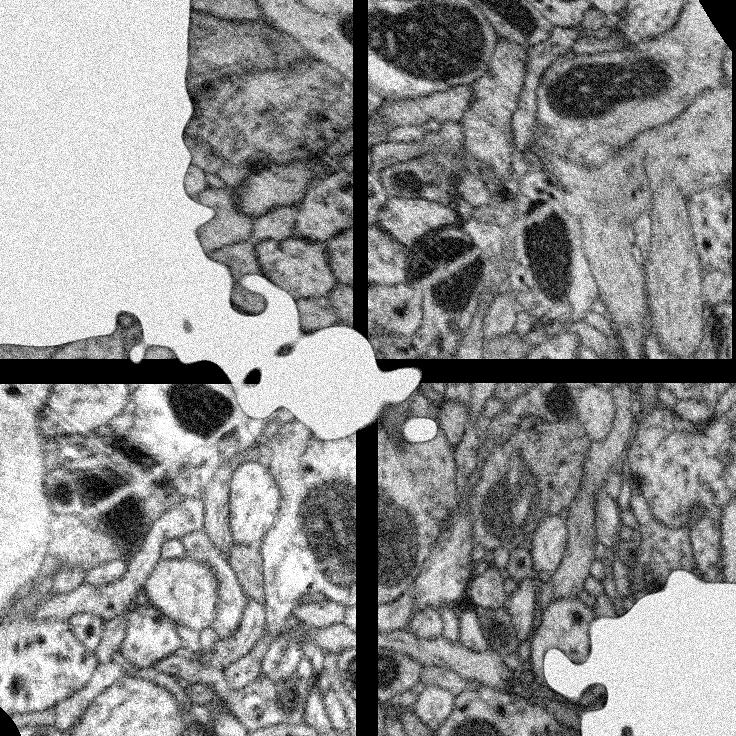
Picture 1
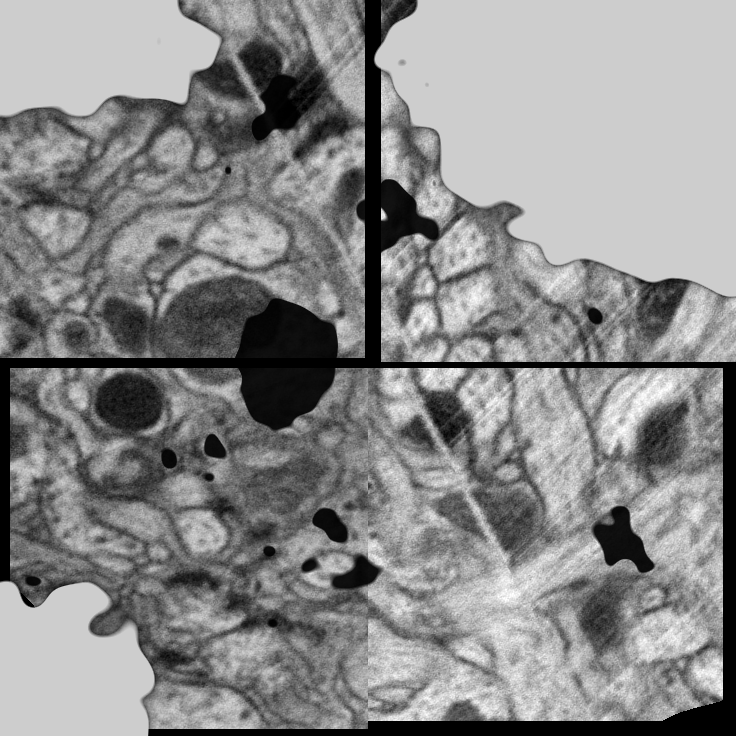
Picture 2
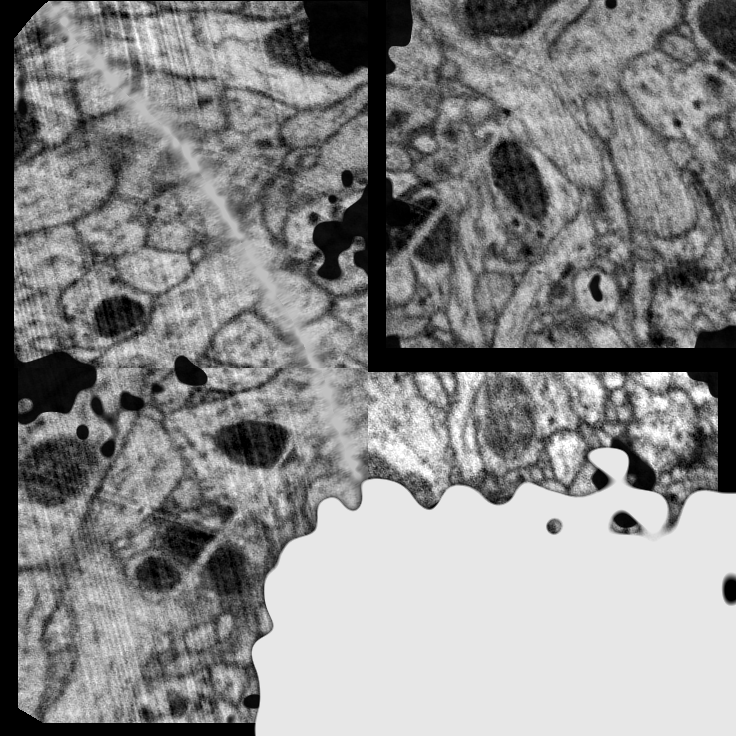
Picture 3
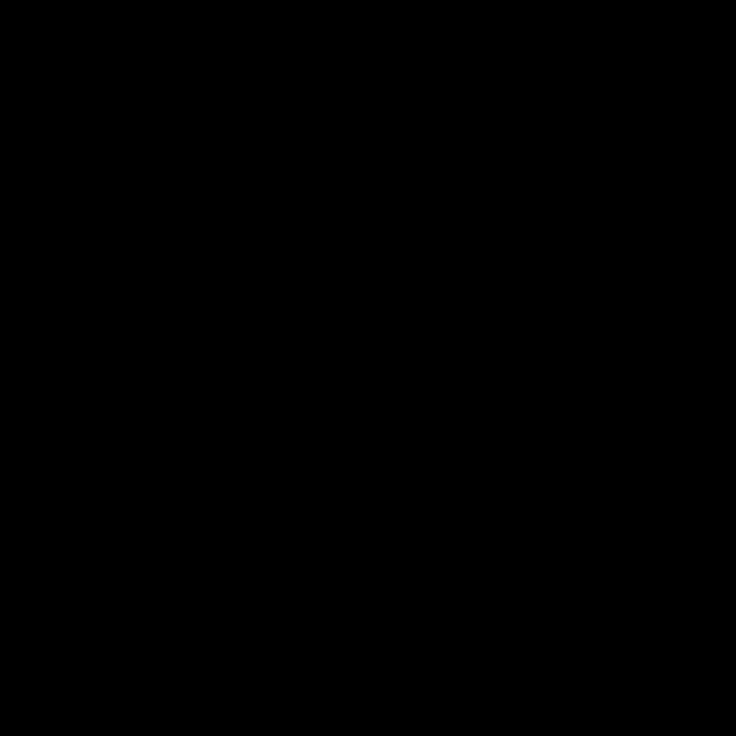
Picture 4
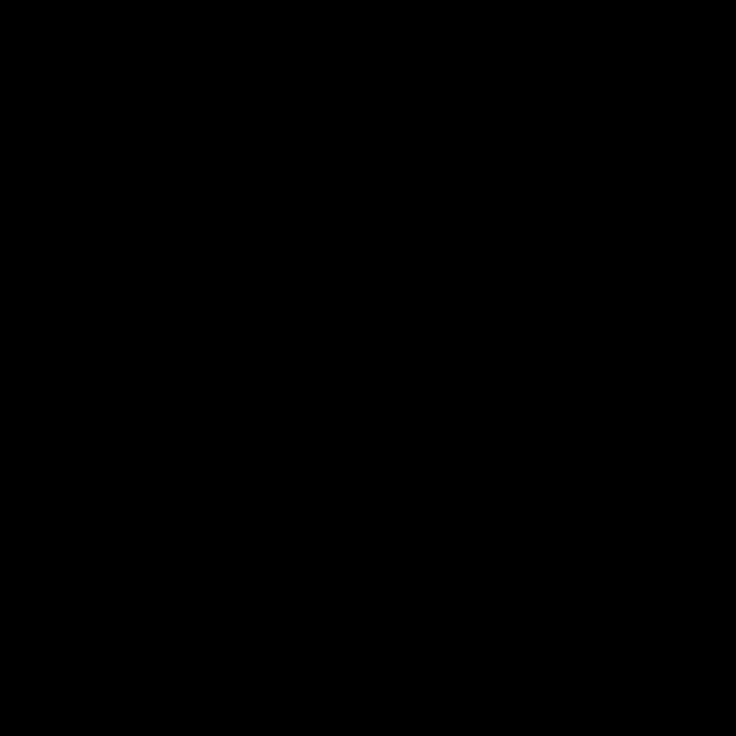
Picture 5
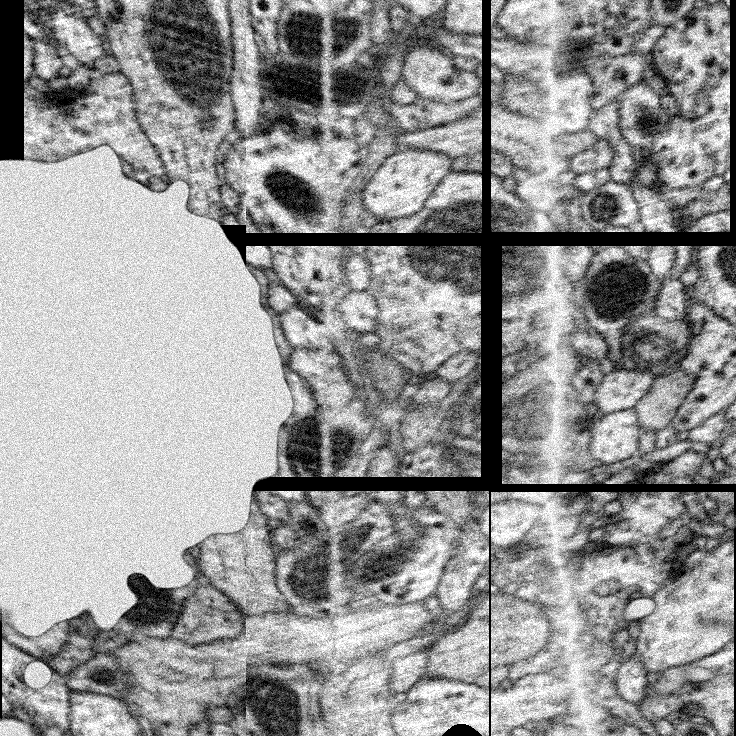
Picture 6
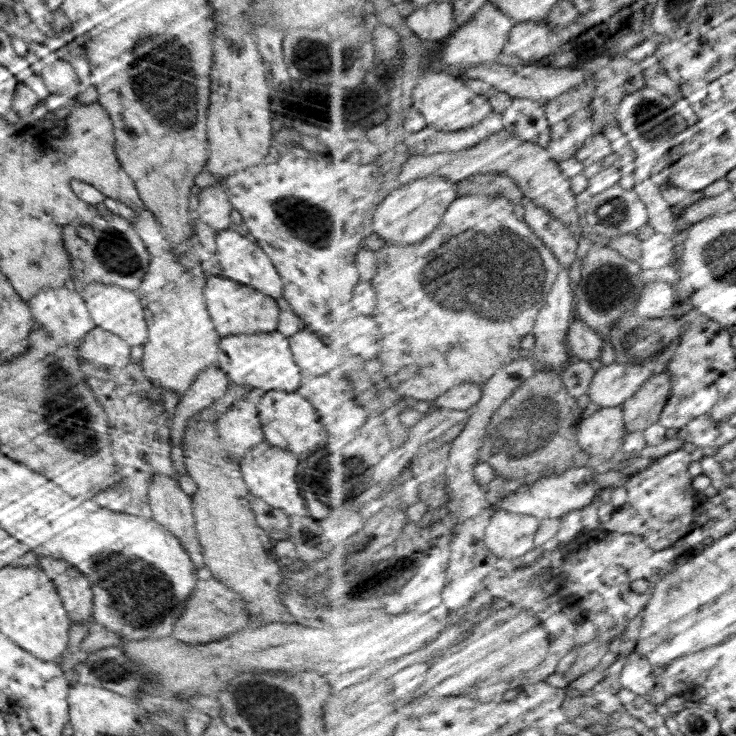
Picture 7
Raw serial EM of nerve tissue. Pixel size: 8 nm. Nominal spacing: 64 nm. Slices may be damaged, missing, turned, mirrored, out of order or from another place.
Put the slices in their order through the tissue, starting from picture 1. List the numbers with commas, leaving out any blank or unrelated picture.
1, 3, 7, 6, 2

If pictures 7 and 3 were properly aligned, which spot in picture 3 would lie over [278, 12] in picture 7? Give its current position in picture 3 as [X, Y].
[103, 592]

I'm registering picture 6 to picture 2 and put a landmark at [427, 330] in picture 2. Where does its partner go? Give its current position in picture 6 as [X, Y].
[300, 338]

